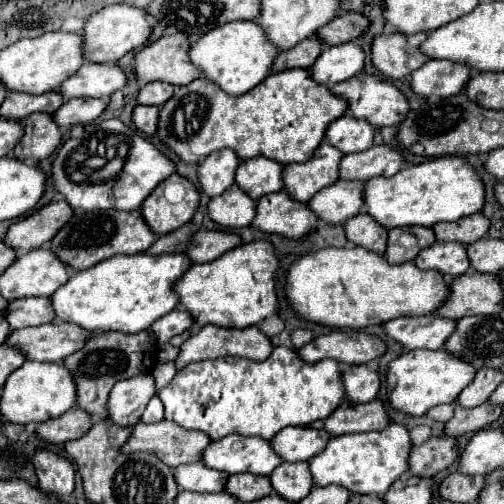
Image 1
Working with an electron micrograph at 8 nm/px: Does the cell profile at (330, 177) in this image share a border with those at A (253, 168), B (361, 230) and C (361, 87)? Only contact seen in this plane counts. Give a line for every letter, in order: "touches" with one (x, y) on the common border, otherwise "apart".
A: touches (282, 177)
B: apart
C: apart

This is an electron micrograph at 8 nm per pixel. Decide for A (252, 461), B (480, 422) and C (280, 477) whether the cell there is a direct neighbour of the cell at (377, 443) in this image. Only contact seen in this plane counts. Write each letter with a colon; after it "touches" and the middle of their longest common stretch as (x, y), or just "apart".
A: apart
B: apart
C: touches (310, 473)

